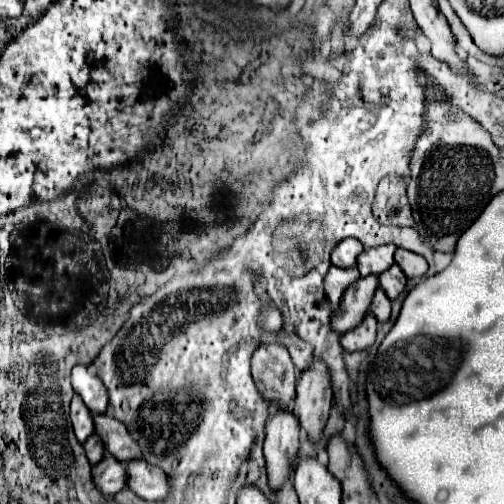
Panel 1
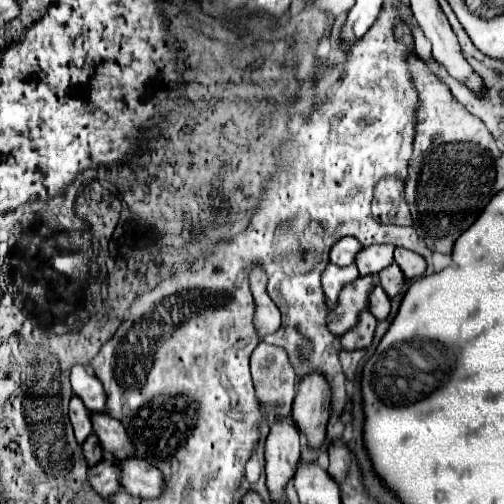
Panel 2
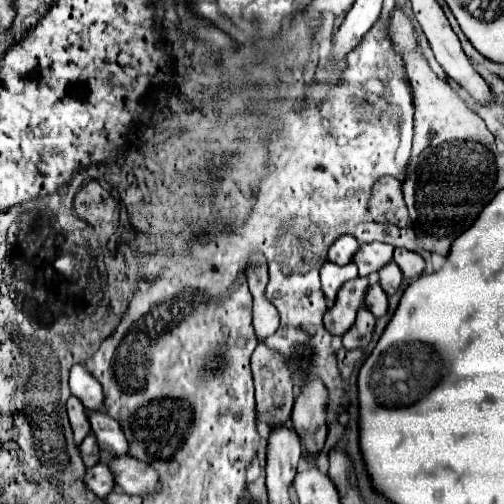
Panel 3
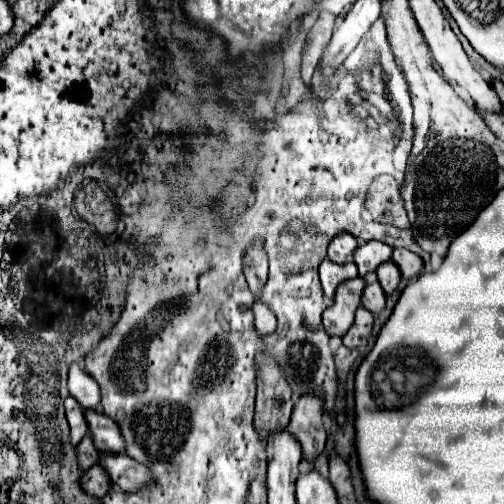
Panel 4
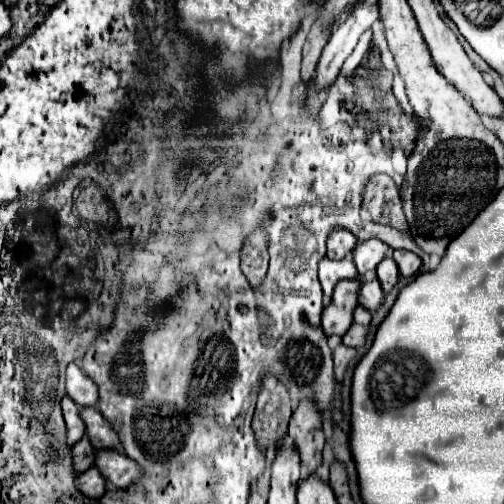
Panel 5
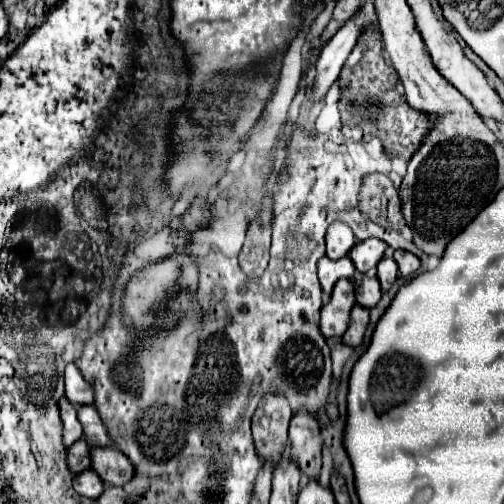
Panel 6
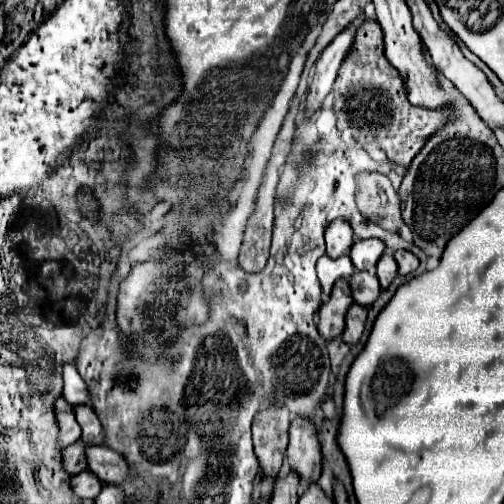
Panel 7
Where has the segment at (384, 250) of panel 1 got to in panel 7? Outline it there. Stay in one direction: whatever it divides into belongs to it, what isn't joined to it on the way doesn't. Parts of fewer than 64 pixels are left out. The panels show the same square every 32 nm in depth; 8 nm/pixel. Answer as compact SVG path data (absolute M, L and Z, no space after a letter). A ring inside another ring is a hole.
M368 238L368 240L358 240L354 242L350 250L350 260L356 266L356 270L370 270L376 266L380 256L384 254L386 244L378 238Z

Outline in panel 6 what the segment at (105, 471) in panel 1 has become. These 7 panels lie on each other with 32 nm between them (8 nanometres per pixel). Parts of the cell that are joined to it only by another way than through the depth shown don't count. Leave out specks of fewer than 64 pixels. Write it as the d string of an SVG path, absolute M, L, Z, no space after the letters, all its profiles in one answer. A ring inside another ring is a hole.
M90 468L90 470L84 470L82 474L76 474L74 488L76 488L76 492L78 492L80 496L86 496L86 498L96 500L96 498L104 492L104 482L102 482L102 478Z

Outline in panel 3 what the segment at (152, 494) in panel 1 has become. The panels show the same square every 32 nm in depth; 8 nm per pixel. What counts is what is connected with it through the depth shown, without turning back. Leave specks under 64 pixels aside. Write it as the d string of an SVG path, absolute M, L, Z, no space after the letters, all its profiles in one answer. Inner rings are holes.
M124 456L124 458L112 458L108 464L116 476L118 488L124 490L126 494L146 496L154 494L160 488L158 472L146 462Z

